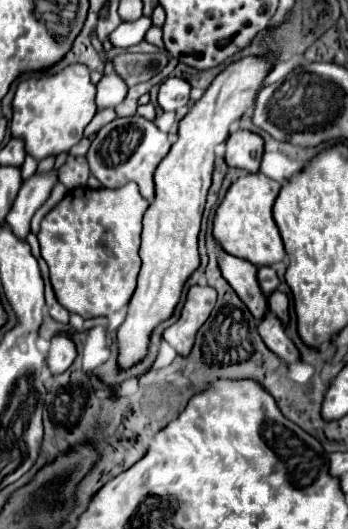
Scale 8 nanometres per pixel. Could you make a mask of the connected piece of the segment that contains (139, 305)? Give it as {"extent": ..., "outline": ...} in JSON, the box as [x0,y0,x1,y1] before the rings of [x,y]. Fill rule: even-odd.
{"extent":[116,57,270,371],"outline":[[[246,57],[226,67],[212,81],[204,97],[180,121],[178,141],[172,145],[172,149],[160,161],[154,173],[156,199],[144,215],[144,231],[140,247],[142,269],[138,275],[138,287],[130,299],[126,319],[116,331],[118,337],[116,361],[118,367],[124,371],[138,365],[146,357],[152,331],[164,319],[172,317],[180,301],[184,283],[200,265],[198,233],[200,233],[202,211],[206,205],[206,193],[212,183],[214,149],[218,143],[226,141],[226,135],[230,133],[230,123],[240,119],[244,111],[254,103],[254,97],[268,73],[270,73],[270,61],[256,57]]]}

